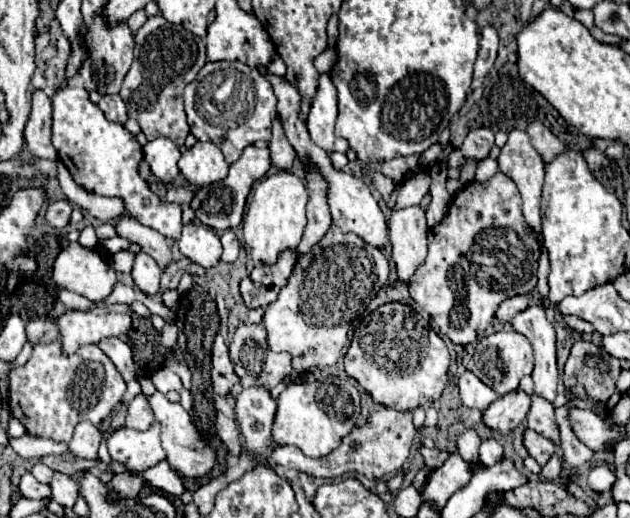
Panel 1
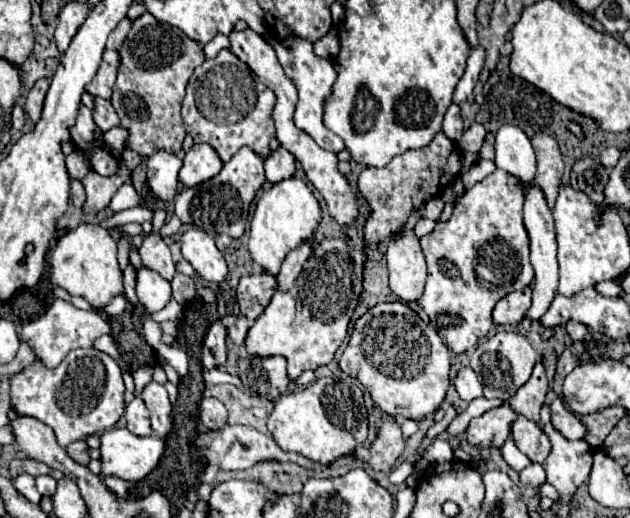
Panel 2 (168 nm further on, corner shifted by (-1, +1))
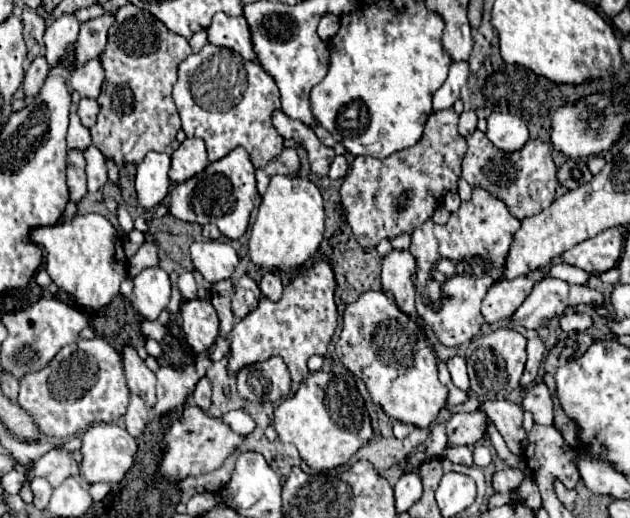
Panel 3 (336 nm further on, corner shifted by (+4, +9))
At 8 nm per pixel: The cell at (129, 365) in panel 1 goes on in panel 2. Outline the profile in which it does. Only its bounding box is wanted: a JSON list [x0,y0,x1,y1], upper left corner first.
[94,334,120,360]

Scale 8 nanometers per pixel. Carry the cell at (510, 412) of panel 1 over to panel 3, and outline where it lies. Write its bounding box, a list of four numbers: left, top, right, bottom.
[447,410,487,446]

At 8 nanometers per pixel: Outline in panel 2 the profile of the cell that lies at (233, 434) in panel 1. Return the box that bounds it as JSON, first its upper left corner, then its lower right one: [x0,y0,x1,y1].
[200,398,226,428]

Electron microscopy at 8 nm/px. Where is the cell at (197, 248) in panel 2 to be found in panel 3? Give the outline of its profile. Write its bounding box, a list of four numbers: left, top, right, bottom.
[189,240,239,282]

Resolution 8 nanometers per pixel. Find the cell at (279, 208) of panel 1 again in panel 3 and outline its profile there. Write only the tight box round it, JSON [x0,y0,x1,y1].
[249,176,323,274]

